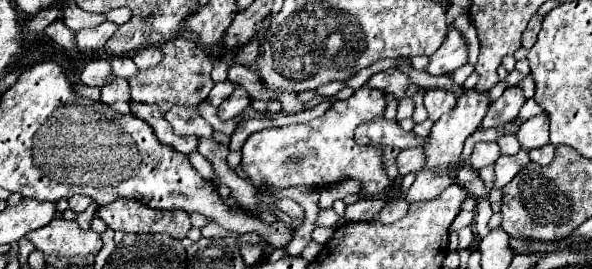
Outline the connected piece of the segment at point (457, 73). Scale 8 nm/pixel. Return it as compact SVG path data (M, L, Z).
M465 64L453 72L452 80L455 85L462 86L464 81L474 72L474 65Z

